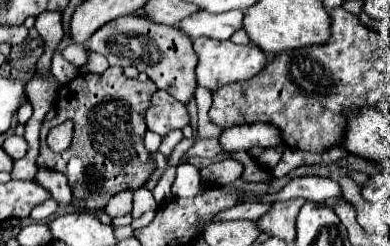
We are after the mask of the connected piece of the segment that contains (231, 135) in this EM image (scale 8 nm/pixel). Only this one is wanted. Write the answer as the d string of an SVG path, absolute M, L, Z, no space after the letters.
M251 123L251 125L237 125L225 129L219 137L223 151L247 151L249 147L275 147L283 141L281 131L275 125L267 123Z

